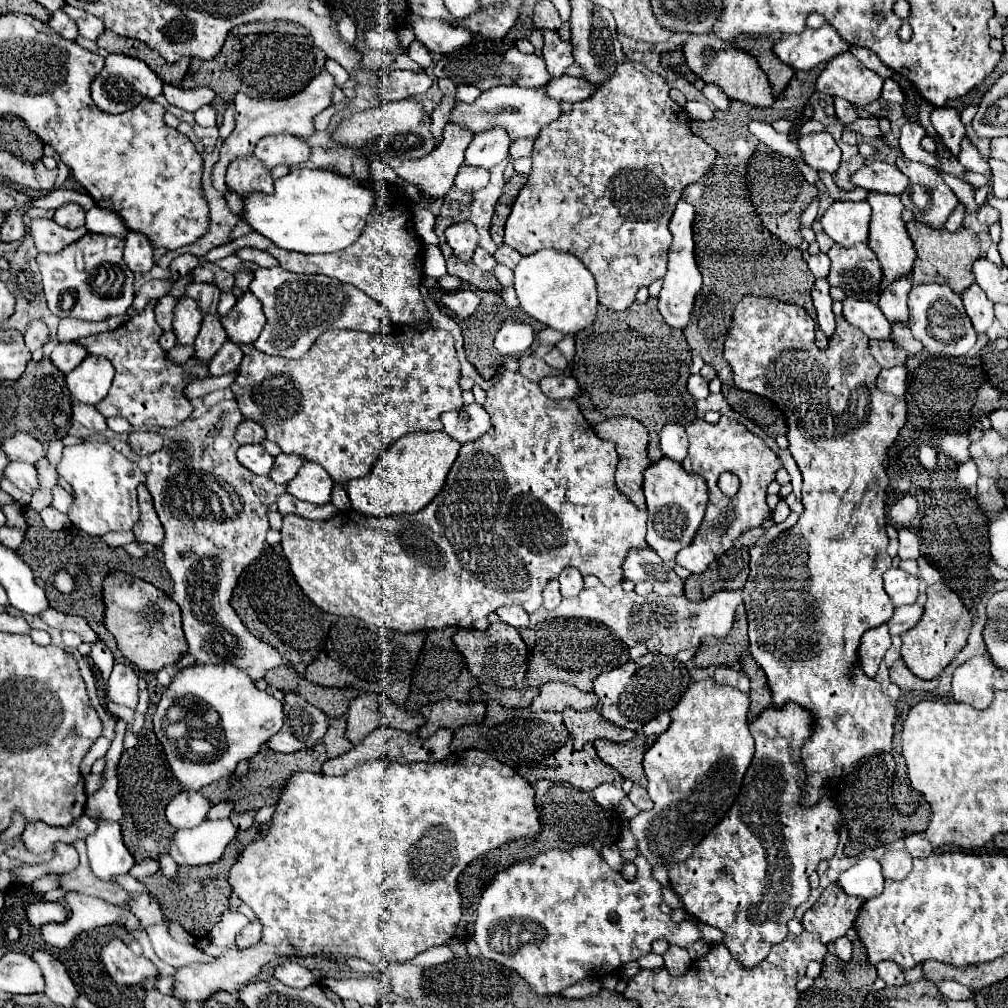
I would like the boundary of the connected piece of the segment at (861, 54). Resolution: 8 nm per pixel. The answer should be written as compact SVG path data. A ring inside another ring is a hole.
M851 46L849 52L851 52L861 64L865 64L869 70L877 72L879 76L883 76L883 78L891 78L891 76L893 76L893 72L891 72L889 68L885 68L885 64L881 64L879 56L877 56L873 50L869 50L869 48L859 48L859 46Z

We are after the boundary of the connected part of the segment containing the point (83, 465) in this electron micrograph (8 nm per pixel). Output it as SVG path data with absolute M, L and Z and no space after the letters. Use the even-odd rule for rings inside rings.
M81 442L63 450L63 462L57 470L75 490L75 502L69 510L69 518L75 528L81 528L89 536L103 536L105 532L131 530L139 520L137 486L145 482L143 472L131 460L121 456L109 444Z

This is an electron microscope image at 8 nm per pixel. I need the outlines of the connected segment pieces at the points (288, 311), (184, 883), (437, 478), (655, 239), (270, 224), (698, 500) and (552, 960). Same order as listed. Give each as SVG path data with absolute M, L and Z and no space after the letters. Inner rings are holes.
M257 268L249 290L263 302L267 324L255 340L255 348L271 356L299 358L311 348L315 338L331 328L365 330L369 334L385 324L385 308L353 284L333 280L321 274L295 274L283 268Z
M247 832L239 834L229 848L225 848L225 856L215 862L215 864L207 864L207 866L183 866L179 868L179 876L175 882L167 880L165 876L151 876L145 880L147 890L159 900L163 914L169 916L171 920L179 922L191 936L197 940L207 938L211 928L215 926L215 922L221 918L221 914L227 910L227 902L231 896L231 886L227 882L227 872L231 870L231 866L235 864L237 856L241 854L241 850L247 846Z
M417 432L399 438L393 446L389 446L389 450L379 458L379 462L367 476L343 484L349 494L353 510L365 516L379 516L379 518L419 512L443 488L459 448L461 444L449 438L445 432L431 432L431 434Z
M625 60L593 98L573 104L569 114L559 116L541 130L533 144L531 160L533 168L527 184L521 188L507 218L505 244L523 256L543 248L577 256L597 282L599 304L611 310L625 310L641 286L665 276L671 246L667 224L683 188L697 182L713 166L715 150L689 130L687 114L669 98L665 80L645 64Z
M299 168L291 170L285 178L275 180L275 192L271 196L249 194L249 198L243 200L243 204L245 204L245 220L253 226L253 230L275 242L279 248L303 254L329 254L345 250L361 236L367 216L371 216L377 204L377 194L371 188L371 180L357 180L329 170Z
M663 456L659 462L651 464L645 470L643 492L647 500L647 510L649 510L647 544L665 562L673 560L681 548L691 544L697 528L701 526L705 508L709 502L709 490L707 490L705 480L701 480L699 476L693 476L691 472L683 472L683 470L685 468L681 468L681 462L675 462L667 456Z
M577 846L567 852L549 850L519 864L511 864L483 890L475 910L477 920L473 939L487 960L513 968L539 996L561 994L561 990L583 978L611 974L621 964L647 956L651 944L659 938L667 938L669 944L683 948L703 940L703 932L695 920L675 924L661 912L661 884L653 878L651 868L647 870L647 862L643 864L645 868L639 866L641 870L633 882L625 880L621 872L611 870L593 846Z

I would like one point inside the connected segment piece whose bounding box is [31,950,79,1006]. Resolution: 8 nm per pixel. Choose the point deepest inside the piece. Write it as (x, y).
(58, 986)

